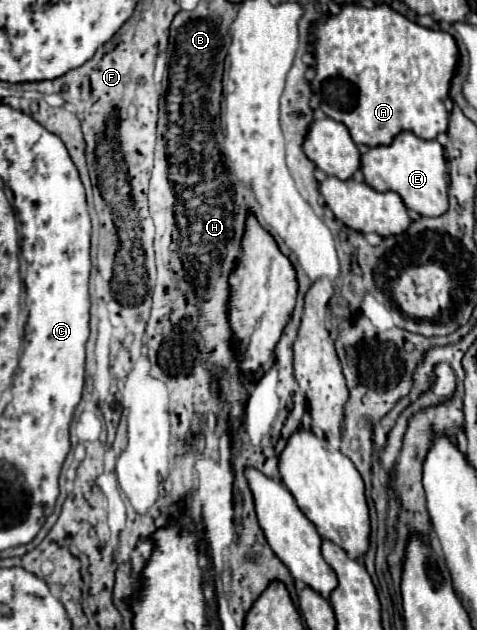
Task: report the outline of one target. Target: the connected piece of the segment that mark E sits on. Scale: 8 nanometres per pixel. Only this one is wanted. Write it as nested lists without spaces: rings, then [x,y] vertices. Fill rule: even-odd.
[[[411,131],[399,133],[391,145],[371,147],[361,157],[365,181],[377,191],[395,191],[411,211],[425,217],[439,217],[449,209],[447,201],[447,159],[445,149],[437,141],[425,141]]]

